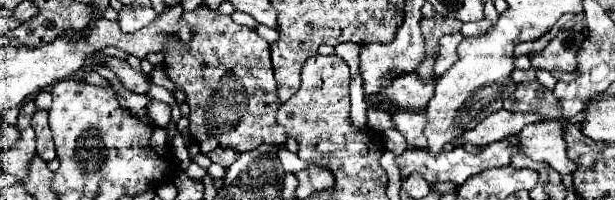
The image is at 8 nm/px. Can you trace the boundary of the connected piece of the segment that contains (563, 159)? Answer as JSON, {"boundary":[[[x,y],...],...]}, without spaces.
{"boundary":[[[580,111],[576,117],[570,117],[566,121],[542,121],[526,125],[518,135],[522,141],[522,153],[528,155],[532,161],[548,163],[560,175],[574,173],[576,165],[572,165],[566,155],[564,131],[568,125],[582,123],[584,119],[584,111]]]}

